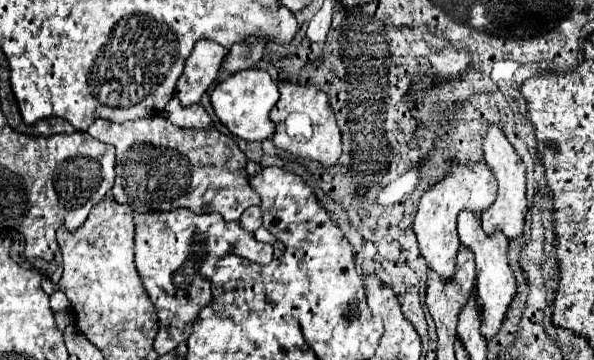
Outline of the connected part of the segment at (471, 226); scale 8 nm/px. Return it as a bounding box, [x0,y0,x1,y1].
[459,213,517,341]

